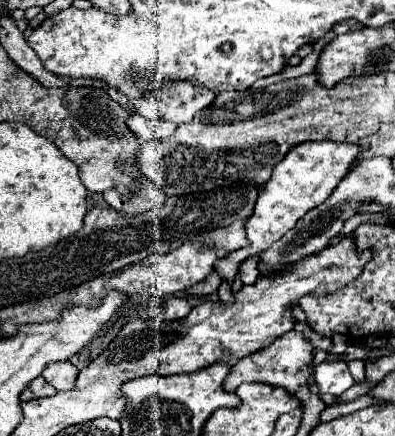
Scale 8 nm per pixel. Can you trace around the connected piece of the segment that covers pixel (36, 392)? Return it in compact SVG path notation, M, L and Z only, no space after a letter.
M36 377L26 389L24 389L24 393L20 395L20 399L22 401L32 401L32 399L40 399L40 397L50 397L50 395L54 395L56 393L56 389L44 379L44 377Z

